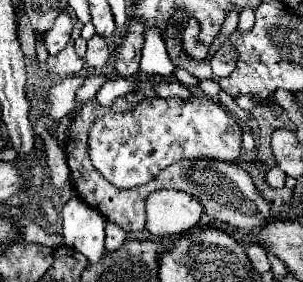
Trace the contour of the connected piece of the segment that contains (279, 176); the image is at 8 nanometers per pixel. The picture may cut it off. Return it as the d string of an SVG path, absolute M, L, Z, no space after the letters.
M271 168L267 174L265 174L265 182L267 186L271 188L283 188L285 186L285 174L281 168Z

